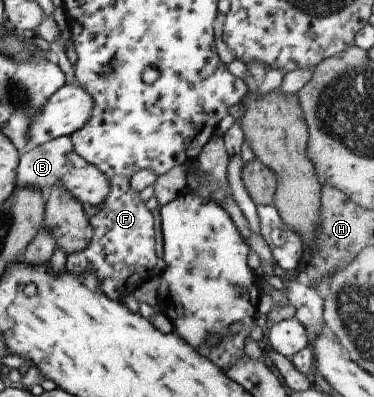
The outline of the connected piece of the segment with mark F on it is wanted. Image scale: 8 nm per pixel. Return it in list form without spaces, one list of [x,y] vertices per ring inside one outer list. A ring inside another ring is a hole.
[[[114,176],[107,179],[108,195],[104,201],[98,205],[98,212],[88,219],[92,230],[92,237],[84,251],[68,255],[65,260],[65,270],[71,276],[83,273],[91,273],[98,282],[99,290],[103,296],[110,301],[120,303],[122,298],[133,295],[134,290],[150,280],[159,276],[160,261],[154,252],[154,234],[152,214],[146,209],[145,202],[140,200],[139,192],[130,189],[129,178],[124,176]]]

